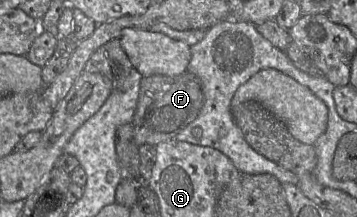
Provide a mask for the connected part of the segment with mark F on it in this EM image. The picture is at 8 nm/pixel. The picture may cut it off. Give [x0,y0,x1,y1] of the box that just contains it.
[133,71,204,146]

